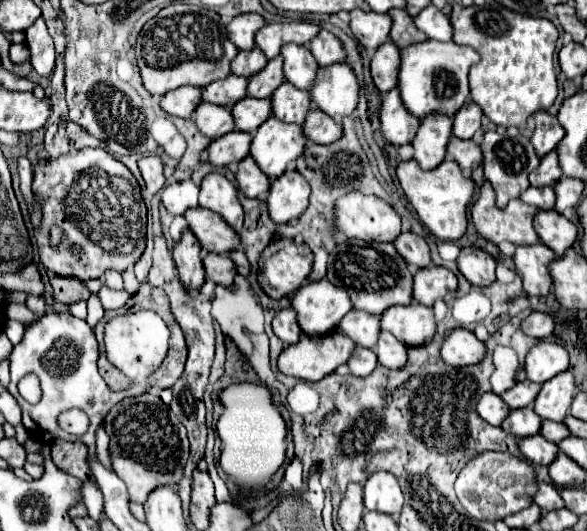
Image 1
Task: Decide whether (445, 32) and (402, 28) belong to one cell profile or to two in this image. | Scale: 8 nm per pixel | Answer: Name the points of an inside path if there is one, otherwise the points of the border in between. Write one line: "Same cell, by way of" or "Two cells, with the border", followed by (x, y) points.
Two cells, with the border (413, 17), (413, 23), (422, 32), (425, 32), (425, 35), (428, 36), (428, 39)

